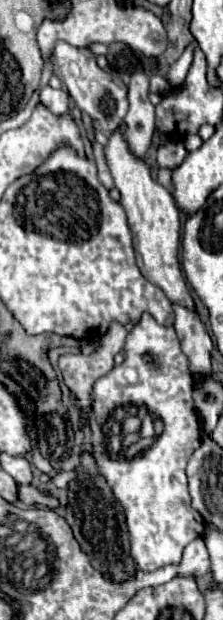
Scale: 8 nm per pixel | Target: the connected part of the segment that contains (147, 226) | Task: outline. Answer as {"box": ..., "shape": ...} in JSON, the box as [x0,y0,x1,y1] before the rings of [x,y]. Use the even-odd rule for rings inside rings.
{"box":[104,123,194,307],"shape":[[[120,123],[118,129],[108,137],[104,145],[104,157],[114,177],[114,185],[120,191],[122,207],[128,215],[128,225],[132,231],[136,263],[142,275],[158,285],[172,303],[180,303],[184,307],[194,307],[192,297],[188,295],[186,281],[182,279],[182,271],[178,265],[178,245],[180,245],[180,219],[178,207],[168,189],[158,185],[150,175],[150,165],[132,153],[126,141],[126,123]]]}

